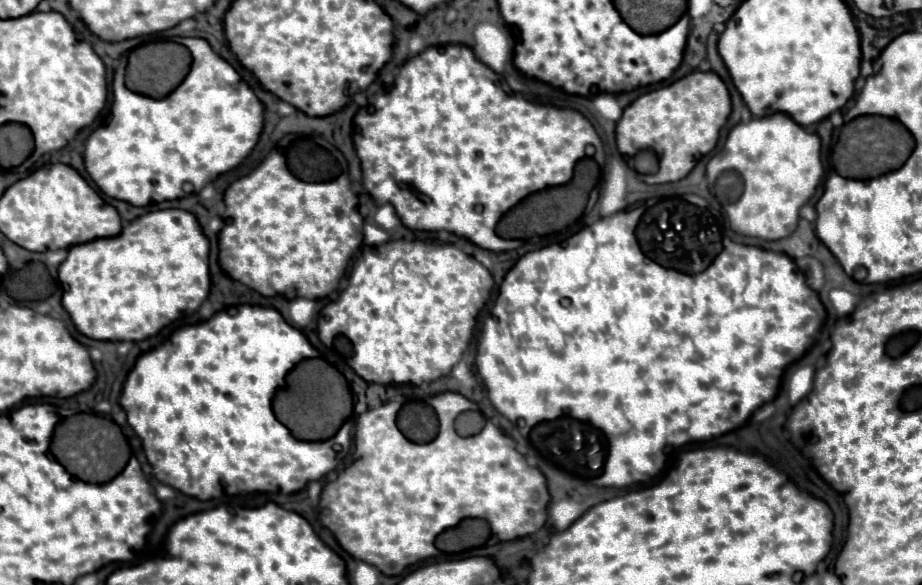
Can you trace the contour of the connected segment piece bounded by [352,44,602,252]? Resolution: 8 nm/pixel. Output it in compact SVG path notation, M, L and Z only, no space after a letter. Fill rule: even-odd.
M446 44L446 46L428 46L424 52L420 52L418 56L410 58L406 64L402 64L398 76L394 78L394 84L384 90L382 94L374 94L370 96L370 104L366 108L366 112L362 116L356 116L354 118L354 134L352 134L352 140L354 140L354 148L356 148L356 154L360 158L360 168L362 168L362 184L366 188L366 182L368 182L368 192L370 196L374 198L374 202L378 206L382 204L392 204L398 218L402 220L402 224L410 230L426 230L426 232L438 232L438 230L446 230L446 232L452 232L456 236L464 236L468 238L470 242L474 242L476 246L484 248L484 250L490 250L490 252L508 252L508 250L514 250L520 246L520 242L506 242L502 238L498 238L494 234L494 226L496 222L500 220L500 216L504 212L508 212L512 206L516 206L522 198L526 198L528 194L532 192L538 192L538 190L544 190L548 186L562 186L562 184L568 184L572 180L572 172L574 172L574 164L584 158L584 148L590 144L594 148L600 148L602 150L602 142L594 130L594 126L576 110L558 110L558 108L552 108L552 106L538 106L538 104L532 104L528 100L524 100L520 94L514 94L506 80L502 84L502 78L492 72L488 66L480 64L480 60L476 60L474 52L468 48L468 46L462 46L462 44ZM410 188L418 190L420 194L424 194L426 198L420 200L416 198Z

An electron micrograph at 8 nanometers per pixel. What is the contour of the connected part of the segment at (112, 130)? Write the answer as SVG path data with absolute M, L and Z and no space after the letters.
M182 38L180 42L192 52L192 72L164 100L132 96L120 84L120 72L114 72L112 120L84 142L84 166L110 198L132 206L176 200L184 196L184 182L192 182L194 192L200 192L218 174L238 166L258 142L264 108L250 86L212 52L206 40Z

